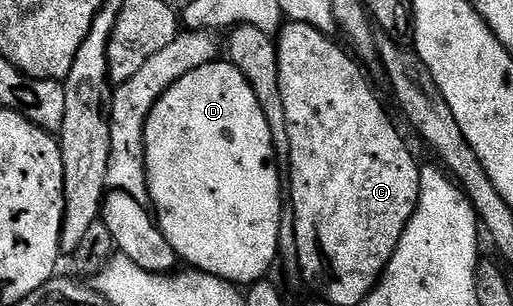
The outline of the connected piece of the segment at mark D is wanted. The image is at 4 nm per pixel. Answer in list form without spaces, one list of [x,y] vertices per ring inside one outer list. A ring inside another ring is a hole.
[[[214,62],[207,66],[199,66],[199,70],[191,70],[191,74],[183,74],[175,86],[171,86],[157,99],[145,123],[145,177],[149,187],[149,199],[152,211],[155,213],[155,221],[167,242],[174,247],[178,257],[190,269],[198,272],[206,272],[208,276],[217,276],[228,280],[236,286],[250,286],[259,280],[264,280],[270,274],[269,267],[273,260],[278,259],[279,245],[281,243],[281,196],[283,200],[283,176],[277,173],[279,163],[274,156],[272,134],[269,130],[268,121],[264,117],[263,109],[255,98],[255,91],[247,82],[247,78],[240,73],[235,65],[230,62]]]

